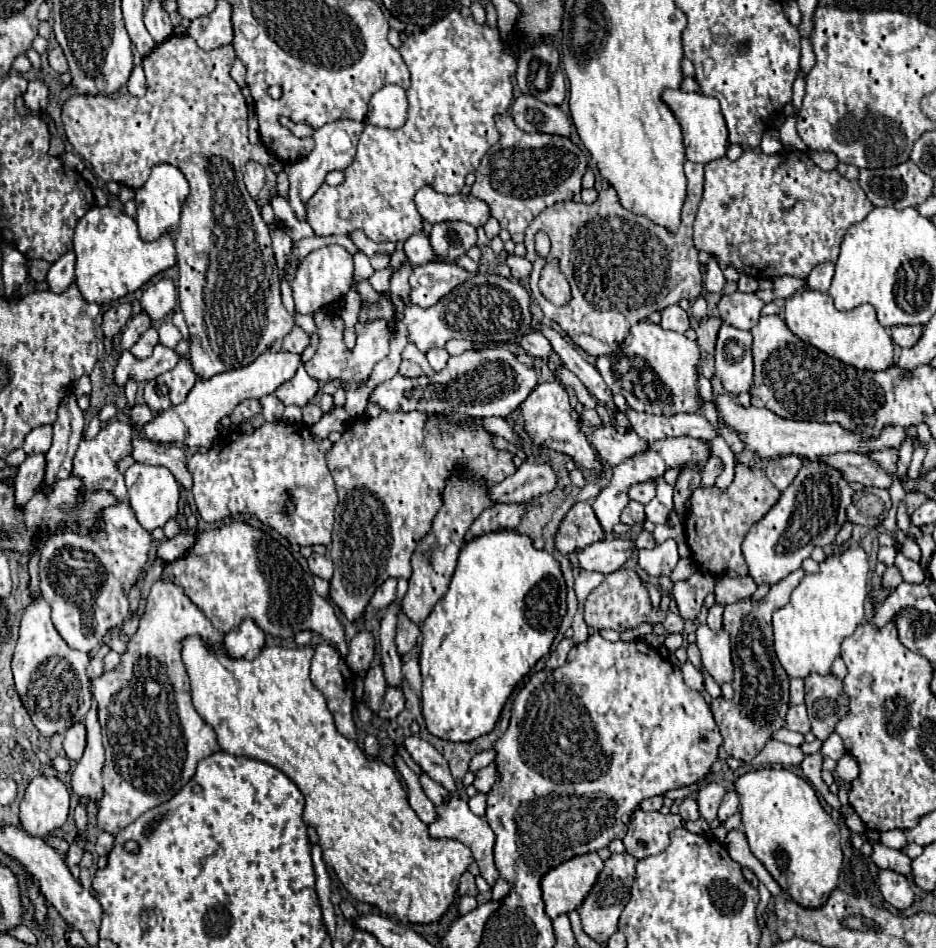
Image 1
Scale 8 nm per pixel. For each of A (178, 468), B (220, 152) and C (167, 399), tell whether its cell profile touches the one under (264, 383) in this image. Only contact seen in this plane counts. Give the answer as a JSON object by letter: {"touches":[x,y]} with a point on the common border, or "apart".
{"A":{"touches":[157,442]},"B":{"touches":[231,369]},"C":{"touches":[177,403]}}

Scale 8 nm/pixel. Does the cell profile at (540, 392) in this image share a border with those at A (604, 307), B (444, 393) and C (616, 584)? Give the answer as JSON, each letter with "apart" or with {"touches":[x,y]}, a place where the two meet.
{"A":"apart","B":{"touches":[527,395]},"C":"apart"}

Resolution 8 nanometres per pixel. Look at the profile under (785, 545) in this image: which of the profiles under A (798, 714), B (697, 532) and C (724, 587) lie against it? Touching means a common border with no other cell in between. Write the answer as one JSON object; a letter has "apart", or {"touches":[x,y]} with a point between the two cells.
{"A":"apart","B":{"touches":[749,529]},"C":{"touches":[752,580]}}

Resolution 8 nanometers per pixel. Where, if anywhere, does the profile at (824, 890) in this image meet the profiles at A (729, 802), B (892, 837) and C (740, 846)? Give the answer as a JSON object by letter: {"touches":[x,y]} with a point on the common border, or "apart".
{"A":{"touches":[739,798]},"B":"apart","C":{"touches":[762,863]}}

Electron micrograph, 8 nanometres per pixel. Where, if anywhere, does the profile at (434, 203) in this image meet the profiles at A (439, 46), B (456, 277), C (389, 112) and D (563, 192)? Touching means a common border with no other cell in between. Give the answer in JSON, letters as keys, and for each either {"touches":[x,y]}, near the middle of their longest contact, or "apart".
{"A":{"touches":[434,189]},"B":"apart","C":"apart","D":{"touches":[482,201]}}

